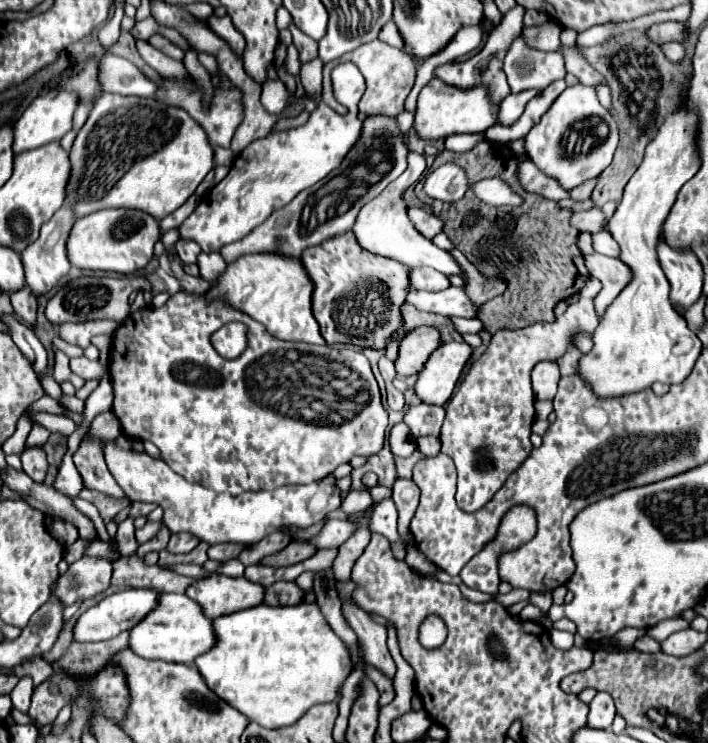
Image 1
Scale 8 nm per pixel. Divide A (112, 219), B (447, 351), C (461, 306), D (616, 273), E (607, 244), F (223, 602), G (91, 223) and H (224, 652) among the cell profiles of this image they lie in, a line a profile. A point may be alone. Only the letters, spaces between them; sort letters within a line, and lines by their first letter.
A G
B
C
D
E
F
H

